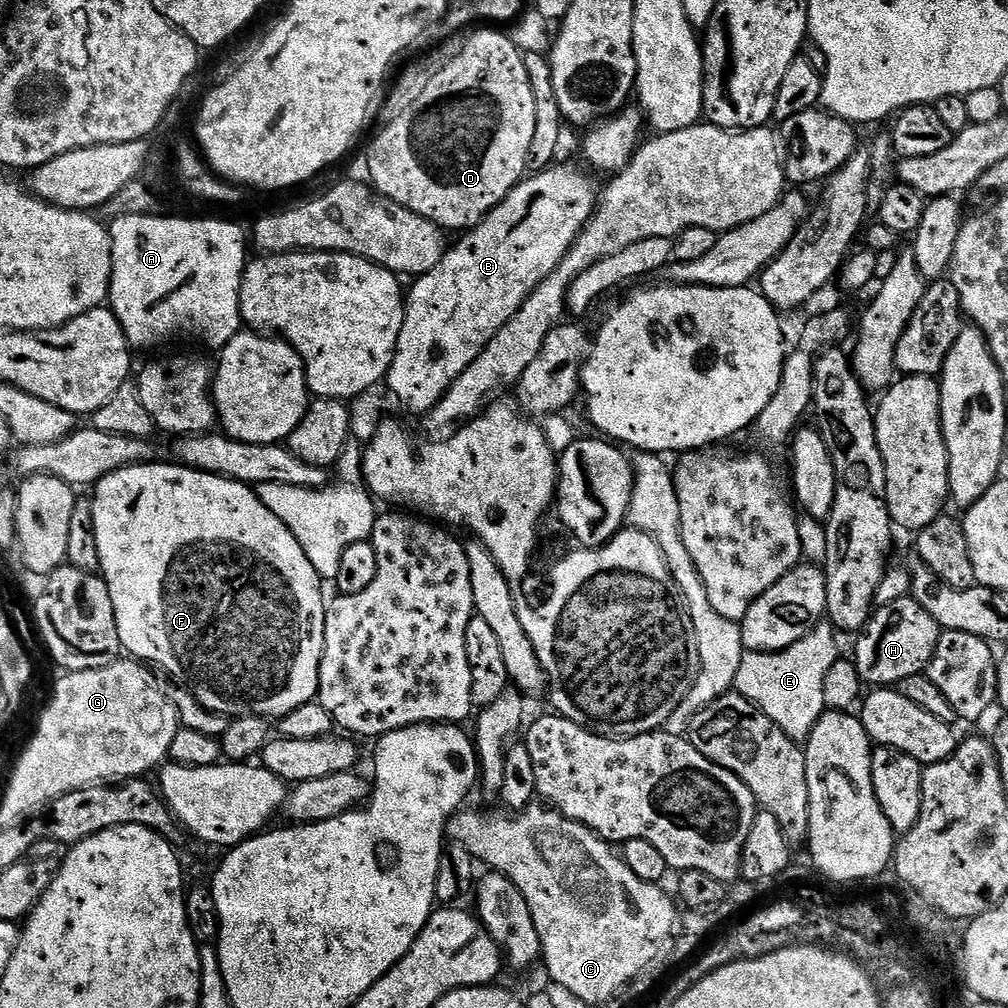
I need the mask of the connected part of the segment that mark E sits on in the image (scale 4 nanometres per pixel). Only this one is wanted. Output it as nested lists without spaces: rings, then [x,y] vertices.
[[[822,622],[814,631],[806,634],[806,638],[781,652],[745,651],[738,666],[735,691],[751,704],[758,705],[789,738],[803,741],[826,711],[826,673],[838,658],[836,636],[837,629],[831,623]]]

